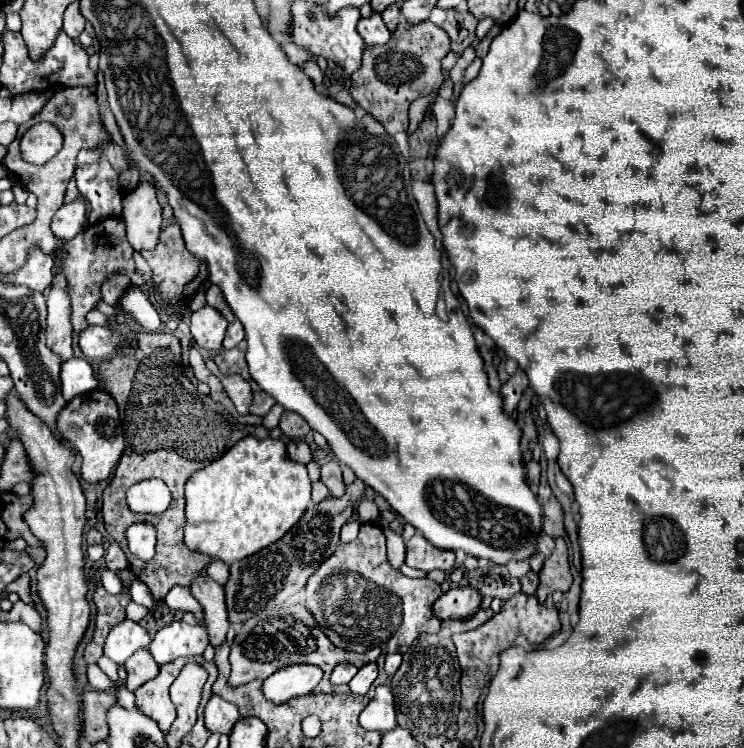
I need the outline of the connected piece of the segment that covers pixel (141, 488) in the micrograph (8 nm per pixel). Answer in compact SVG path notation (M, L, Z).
M142 480L126 492L126 500L136 514L162 514L170 506L170 490L162 480Z

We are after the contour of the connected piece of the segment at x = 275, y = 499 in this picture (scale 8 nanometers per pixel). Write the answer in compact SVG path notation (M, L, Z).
M254 436L242 438L220 460L208 468L198 470L186 482L186 528L184 542L190 550L198 550L226 564L242 560L264 546L280 540L304 514L310 504L310 478L304 464L292 462L286 454L284 440L258 440Z

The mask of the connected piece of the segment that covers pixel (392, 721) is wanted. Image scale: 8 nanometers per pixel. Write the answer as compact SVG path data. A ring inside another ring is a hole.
M378 686L374 690L374 698L360 714L360 726L366 730L380 730L380 732L396 728L396 710L388 686Z

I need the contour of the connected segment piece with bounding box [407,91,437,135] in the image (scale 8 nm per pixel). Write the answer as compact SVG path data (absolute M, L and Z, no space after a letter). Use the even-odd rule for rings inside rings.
M437 91L433 92L430 96L421 96L420 98L416 99L409 107L409 126L407 133L411 135L414 133L420 122L424 118L424 113L426 108L430 106L430 104L434 103L437 99Z

